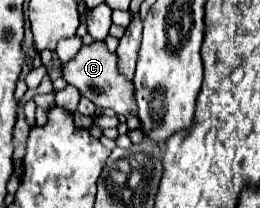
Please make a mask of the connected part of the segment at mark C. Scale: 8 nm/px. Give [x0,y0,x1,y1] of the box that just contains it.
[63,41,137,115]

